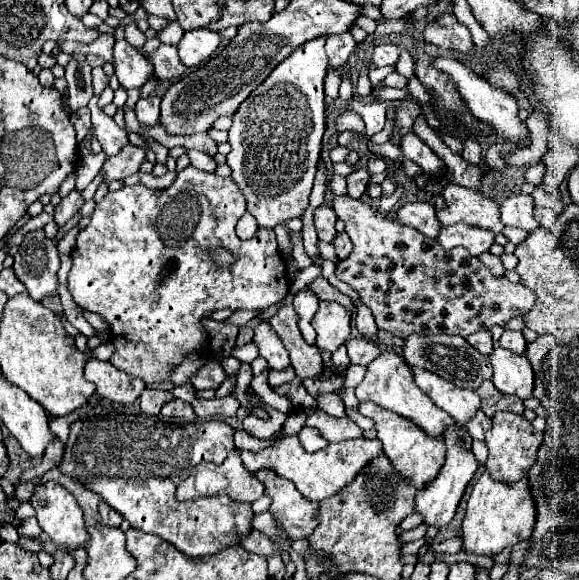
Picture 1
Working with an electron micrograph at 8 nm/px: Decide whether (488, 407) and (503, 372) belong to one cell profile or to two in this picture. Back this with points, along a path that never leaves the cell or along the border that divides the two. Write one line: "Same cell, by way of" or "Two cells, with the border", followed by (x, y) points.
Two cells, with the border (491, 380), (500, 393), (517, 396), (517, 398), (523, 400)

